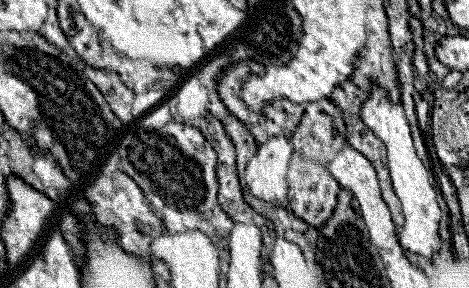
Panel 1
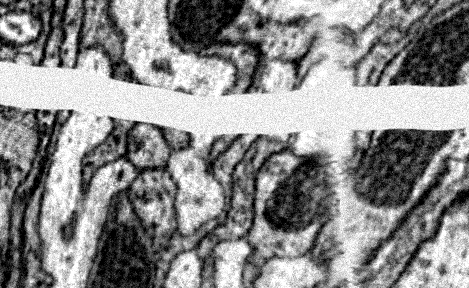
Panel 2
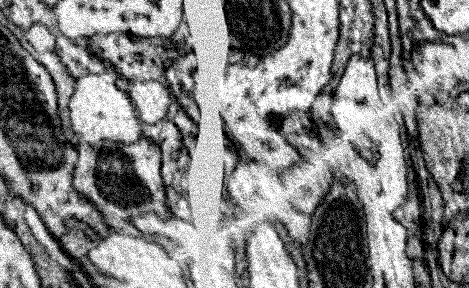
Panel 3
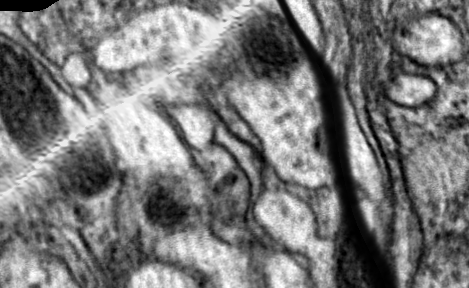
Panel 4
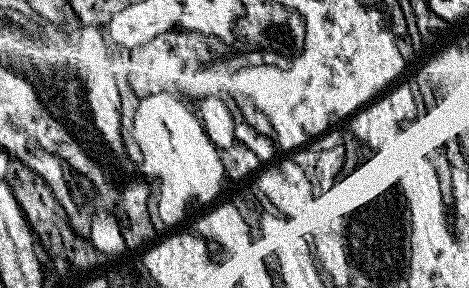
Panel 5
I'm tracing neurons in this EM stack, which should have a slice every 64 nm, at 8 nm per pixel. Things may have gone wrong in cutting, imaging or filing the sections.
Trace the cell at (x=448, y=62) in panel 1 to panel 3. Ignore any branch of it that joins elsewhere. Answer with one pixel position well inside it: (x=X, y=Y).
(x=433, y=59)

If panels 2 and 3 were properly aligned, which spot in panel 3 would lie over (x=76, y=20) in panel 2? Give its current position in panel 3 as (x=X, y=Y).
(x=382, y=46)

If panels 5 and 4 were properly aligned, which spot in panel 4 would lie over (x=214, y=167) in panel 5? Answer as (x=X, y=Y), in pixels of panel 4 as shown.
(x=186, y=167)

